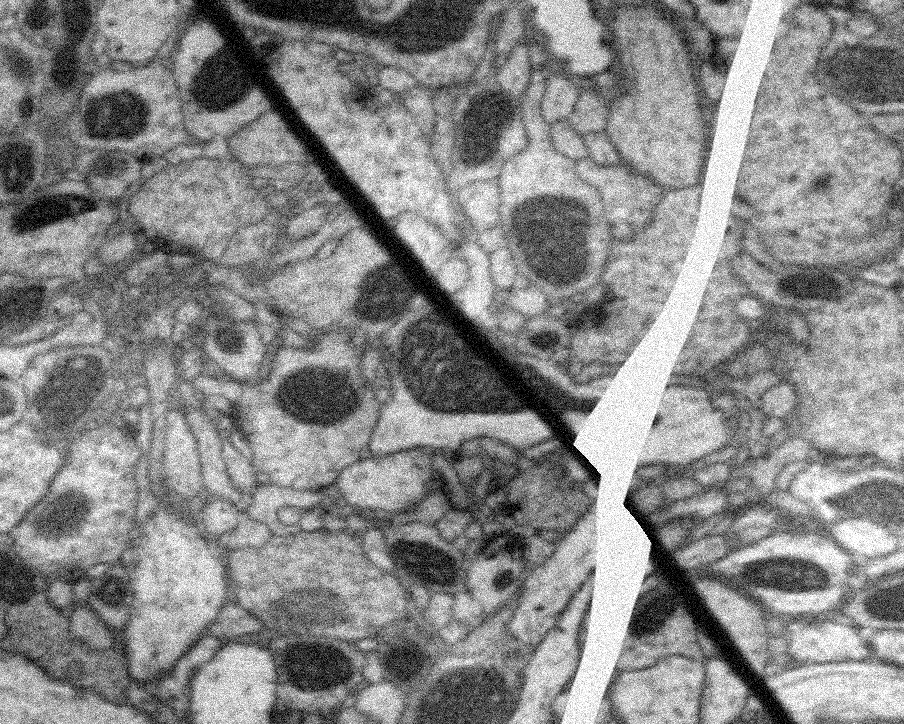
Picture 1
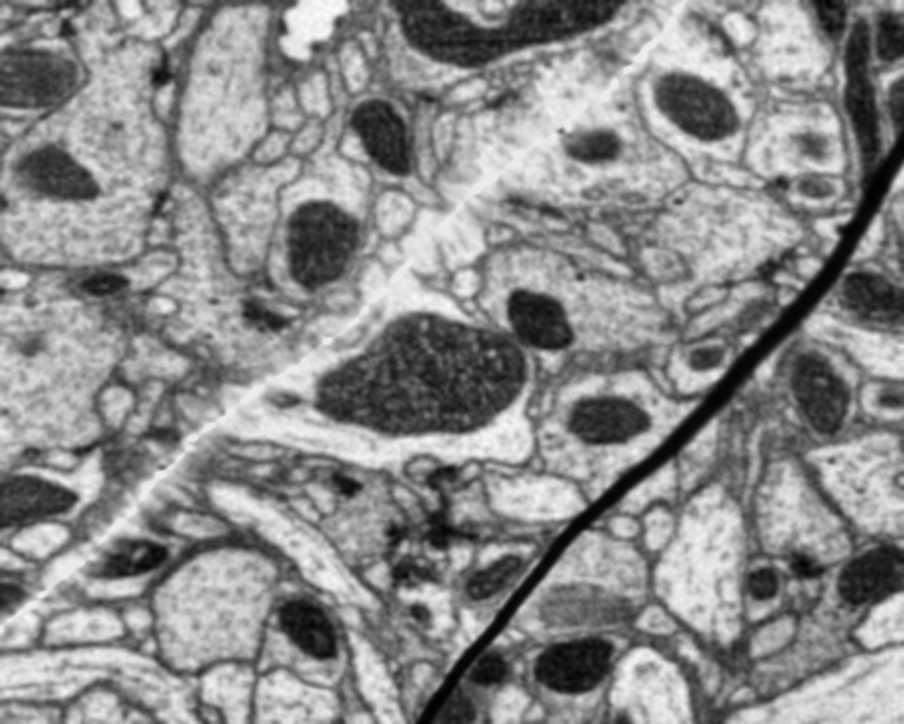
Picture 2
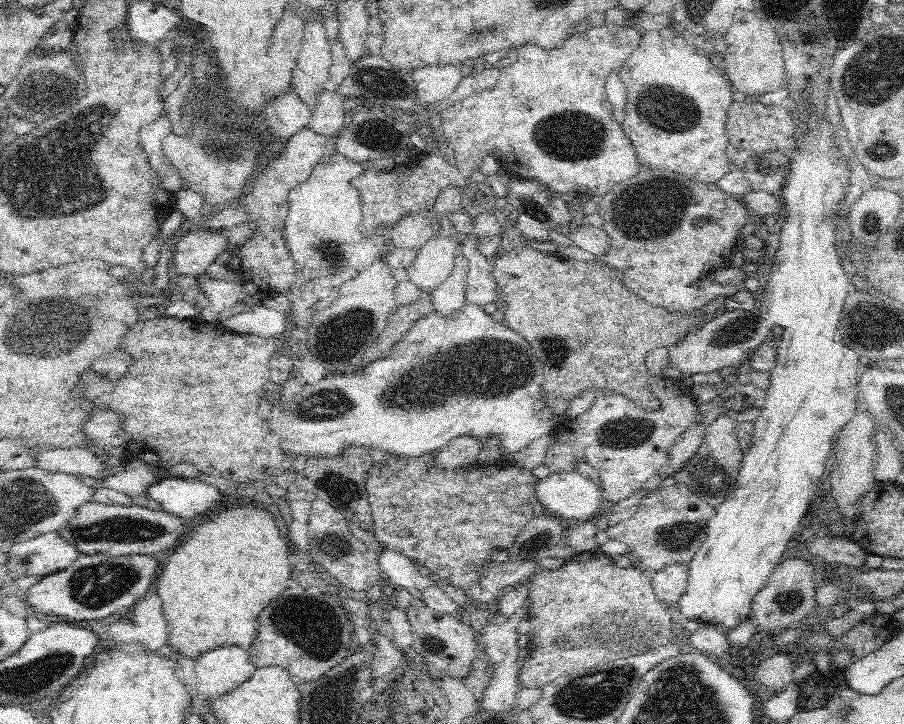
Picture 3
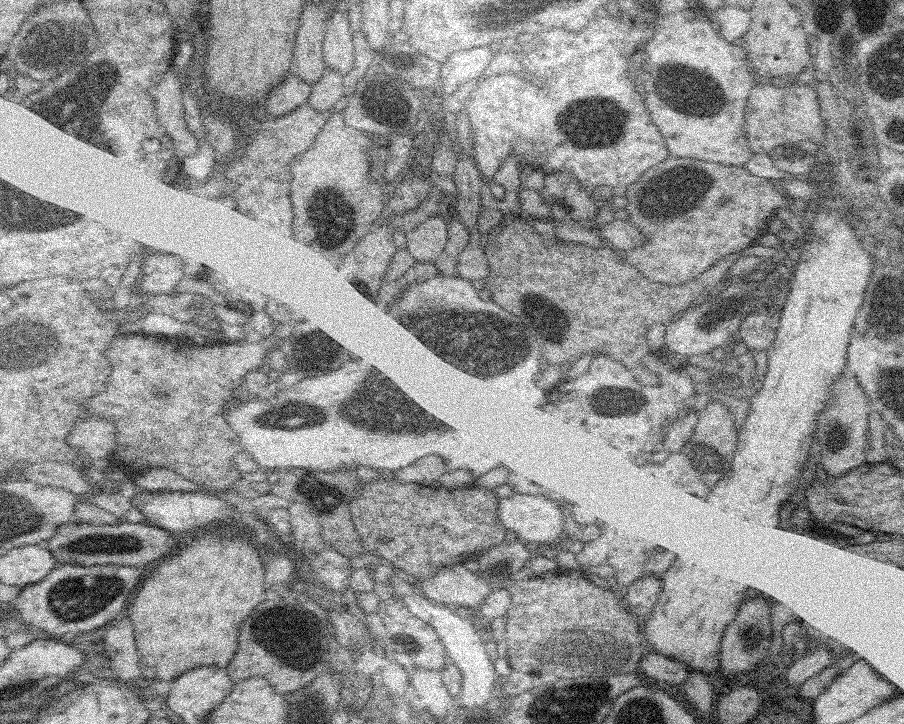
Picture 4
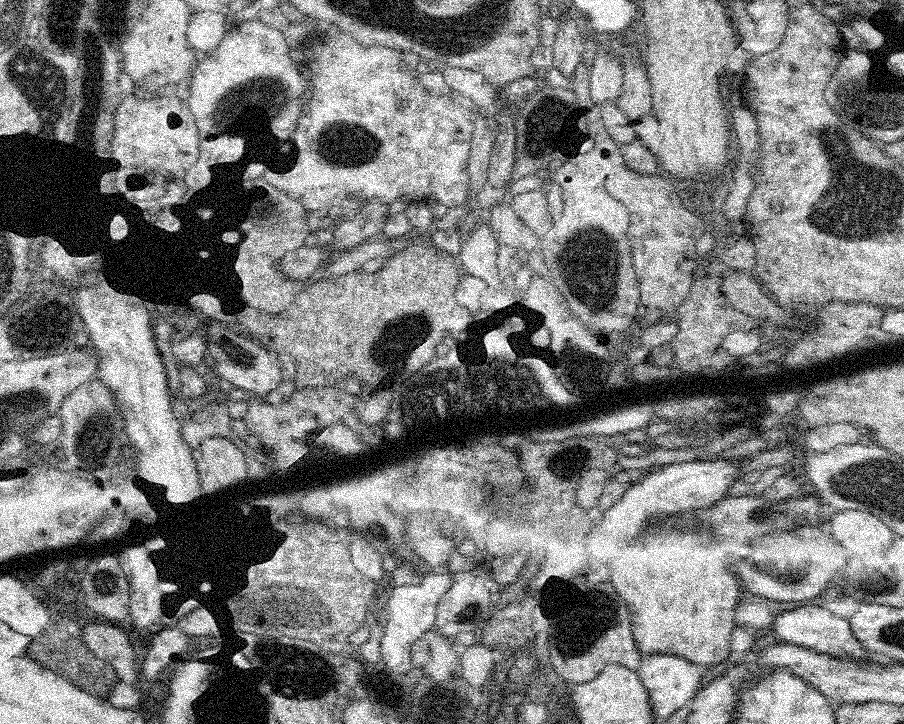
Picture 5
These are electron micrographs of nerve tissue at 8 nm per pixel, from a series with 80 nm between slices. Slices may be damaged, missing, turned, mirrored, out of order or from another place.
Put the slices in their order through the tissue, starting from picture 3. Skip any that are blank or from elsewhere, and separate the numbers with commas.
3, 4, 5, 2, 1

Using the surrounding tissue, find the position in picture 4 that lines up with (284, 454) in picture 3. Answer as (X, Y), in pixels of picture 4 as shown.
(263, 462)

